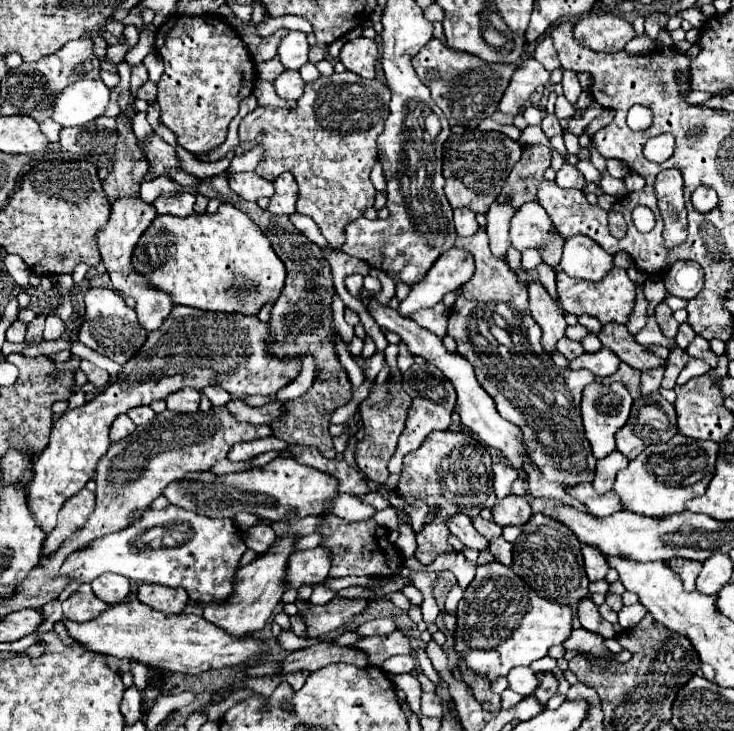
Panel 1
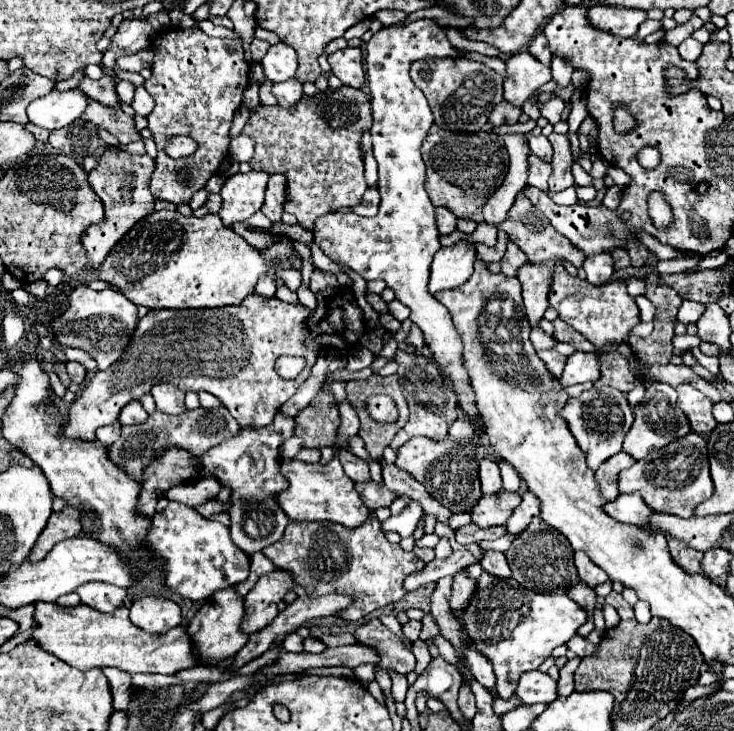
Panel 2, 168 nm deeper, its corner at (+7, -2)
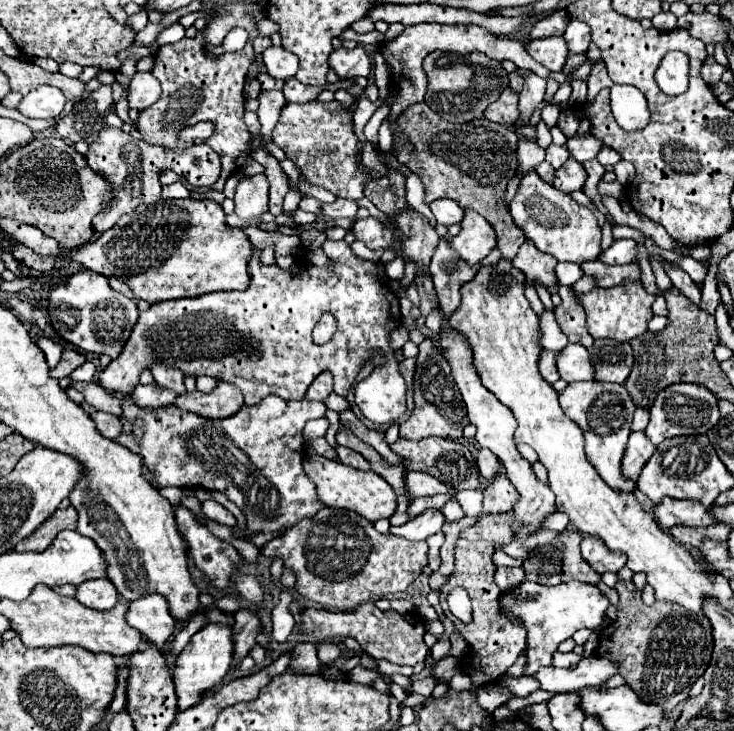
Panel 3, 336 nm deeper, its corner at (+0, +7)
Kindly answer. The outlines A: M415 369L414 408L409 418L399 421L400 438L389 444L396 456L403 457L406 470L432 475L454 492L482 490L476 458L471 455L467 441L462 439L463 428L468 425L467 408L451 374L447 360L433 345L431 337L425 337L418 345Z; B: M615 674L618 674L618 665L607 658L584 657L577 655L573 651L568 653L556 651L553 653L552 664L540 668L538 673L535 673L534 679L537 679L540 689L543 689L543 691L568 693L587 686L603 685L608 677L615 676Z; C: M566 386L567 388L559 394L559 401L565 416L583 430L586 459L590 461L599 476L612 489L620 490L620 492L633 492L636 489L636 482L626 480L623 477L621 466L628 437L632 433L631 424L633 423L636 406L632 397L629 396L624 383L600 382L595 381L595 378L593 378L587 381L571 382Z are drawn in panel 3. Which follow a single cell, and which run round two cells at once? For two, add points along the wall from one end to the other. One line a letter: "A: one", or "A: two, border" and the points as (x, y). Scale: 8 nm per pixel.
A: two, border (400, 438), (417, 439), (433, 435), (461, 439)
B: two, border (583, 656), (575, 665), (567, 668), (552, 664)
C: one

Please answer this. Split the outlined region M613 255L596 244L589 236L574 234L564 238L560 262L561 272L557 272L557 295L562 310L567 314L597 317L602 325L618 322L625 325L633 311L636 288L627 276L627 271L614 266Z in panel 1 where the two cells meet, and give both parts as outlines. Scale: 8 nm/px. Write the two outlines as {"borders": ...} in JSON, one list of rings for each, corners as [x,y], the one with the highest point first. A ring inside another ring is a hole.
{"borders":[[[[574,234],[564,238],[560,262],[562,271],[574,278],[598,282],[614,267],[613,255],[589,236]]],[[[614,266],[608,274],[598,282],[582,280],[569,276],[565,272],[557,272],[557,295],[561,302],[562,310],[567,314],[581,316],[588,314],[597,317],[602,325],[608,322],[618,322],[625,325],[633,311],[636,288],[632,280],[627,276],[627,271]]]]}

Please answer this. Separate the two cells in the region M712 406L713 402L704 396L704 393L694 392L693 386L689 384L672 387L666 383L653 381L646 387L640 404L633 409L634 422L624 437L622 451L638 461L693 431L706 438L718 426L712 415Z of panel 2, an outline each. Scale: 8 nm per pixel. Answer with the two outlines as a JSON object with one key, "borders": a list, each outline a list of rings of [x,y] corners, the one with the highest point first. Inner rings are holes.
{"borders":[[[[649,383],[640,404],[633,409],[633,414],[634,422],[624,437],[622,451],[630,454],[636,461],[693,432],[687,414],[678,406],[675,387],[666,383]]],[[[680,384],[675,389],[678,406],[687,414],[692,431],[706,438],[718,426],[712,415],[713,402],[704,393],[694,392],[689,384]]]]}

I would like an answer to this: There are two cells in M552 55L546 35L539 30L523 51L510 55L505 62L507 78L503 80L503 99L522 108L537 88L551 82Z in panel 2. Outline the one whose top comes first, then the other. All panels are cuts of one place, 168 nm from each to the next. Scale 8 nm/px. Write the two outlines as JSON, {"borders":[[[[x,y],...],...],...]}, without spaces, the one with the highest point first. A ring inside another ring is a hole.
{"borders":[[[[539,30],[526,47],[530,54],[545,66],[551,66],[552,52],[543,30]]],[[[527,48],[510,55],[505,63],[507,78],[503,80],[503,99],[519,108],[537,88],[552,80],[551,66],[539,62]]]]}

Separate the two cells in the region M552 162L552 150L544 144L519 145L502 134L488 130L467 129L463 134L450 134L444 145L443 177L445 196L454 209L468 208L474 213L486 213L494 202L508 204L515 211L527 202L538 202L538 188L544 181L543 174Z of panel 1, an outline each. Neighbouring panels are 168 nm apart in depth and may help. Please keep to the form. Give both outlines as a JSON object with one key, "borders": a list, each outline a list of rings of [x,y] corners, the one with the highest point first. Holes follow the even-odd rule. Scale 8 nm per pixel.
{"borders":[[[[467,129],[463,134],[450,134],[444,145],[442,172],[445,196],[451,207],[468,208],[474,213],[489,211],[521,154],[519,142],[501,132]]],[[[523,145],[521,157],[504,181],[497,203],[508,204],[516,211],[527,202],[538,202],[538,188],[551,162],[552,150],[546,145]]]]}

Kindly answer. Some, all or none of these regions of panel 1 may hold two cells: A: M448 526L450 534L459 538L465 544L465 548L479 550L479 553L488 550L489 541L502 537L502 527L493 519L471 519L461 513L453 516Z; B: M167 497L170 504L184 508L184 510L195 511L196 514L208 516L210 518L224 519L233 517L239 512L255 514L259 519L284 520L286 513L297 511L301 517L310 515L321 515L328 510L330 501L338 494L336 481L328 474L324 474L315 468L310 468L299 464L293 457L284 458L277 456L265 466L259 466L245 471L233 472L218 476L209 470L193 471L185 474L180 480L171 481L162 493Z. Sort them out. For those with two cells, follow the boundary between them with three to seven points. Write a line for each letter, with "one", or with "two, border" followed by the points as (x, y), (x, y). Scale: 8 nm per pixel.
A: two, border (472, 519), (471, 522), (474, 529), (488, 541)
B: one

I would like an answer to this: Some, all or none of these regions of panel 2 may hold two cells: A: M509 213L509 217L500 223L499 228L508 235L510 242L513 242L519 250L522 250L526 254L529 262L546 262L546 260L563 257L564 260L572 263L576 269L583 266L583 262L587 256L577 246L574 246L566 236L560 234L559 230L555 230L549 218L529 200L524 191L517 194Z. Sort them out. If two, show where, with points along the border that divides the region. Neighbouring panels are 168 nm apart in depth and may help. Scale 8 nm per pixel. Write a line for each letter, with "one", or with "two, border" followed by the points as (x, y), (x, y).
A: one

